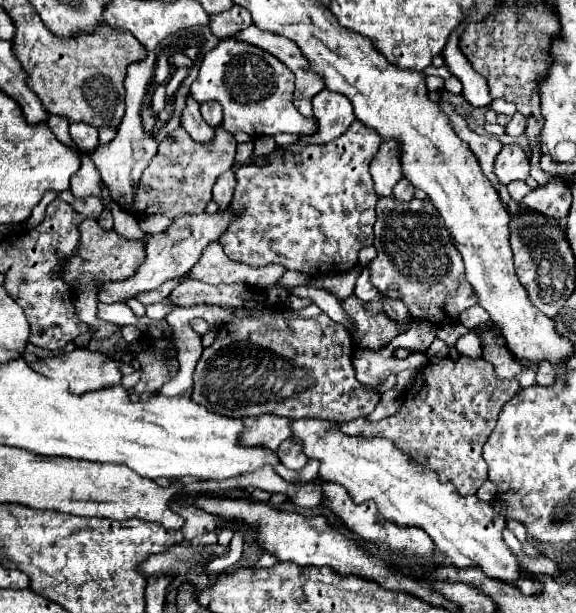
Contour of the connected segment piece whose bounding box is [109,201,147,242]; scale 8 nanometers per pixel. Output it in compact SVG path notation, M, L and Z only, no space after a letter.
M114 201L109 203L109 209L113 214L113 222L115 222L115 230L121 234L121 236L137 236L141 238L143 242L147 240L147 236L143 234L143 230L137 226L137 220L133 214L127 214L123 212Z

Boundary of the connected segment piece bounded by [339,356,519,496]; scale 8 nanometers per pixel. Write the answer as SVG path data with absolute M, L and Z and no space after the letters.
M461 356L459 360L439 360L417 372L417 382L405 392L401 410L379 422L357 418L339 424L349 436L379 436L391 440L397 448L413 456L415 462L433 468L443 482L453 482L461 496L477 494L487 480L487 464L483 464L483 444L493 432L503 404L511 400L519 384L515 380L499 380L485 360Z

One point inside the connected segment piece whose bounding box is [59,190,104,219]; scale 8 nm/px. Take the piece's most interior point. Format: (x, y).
(91, 207)

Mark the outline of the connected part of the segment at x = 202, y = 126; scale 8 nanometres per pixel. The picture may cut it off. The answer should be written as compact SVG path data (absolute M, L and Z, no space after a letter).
M187 94L187 102L185 102L185 108L181 112L181 126L191 134L193 140L197 142L207 142L213 138L215 130L201 118L201 112L199 112L199 102L197 100L189 100L191 94Z

